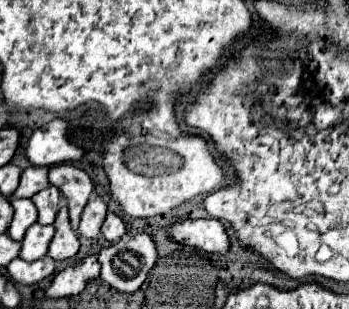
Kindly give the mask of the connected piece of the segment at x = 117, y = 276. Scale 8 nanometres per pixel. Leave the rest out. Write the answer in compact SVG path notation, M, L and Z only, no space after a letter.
M142 233L128 241L116 241L98 255L102 265L100 279L122 293L134 293L146 281L148 271L158 259L156 245L150 235Z

